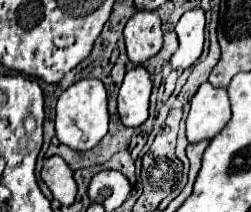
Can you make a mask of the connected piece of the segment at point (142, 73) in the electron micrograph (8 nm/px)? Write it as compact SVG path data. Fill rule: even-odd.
M143 66L133 68L127 72L117 104L119 104L119 116L125 126L137 128L141 126L149 116L149 96L151 96L151 76Z

